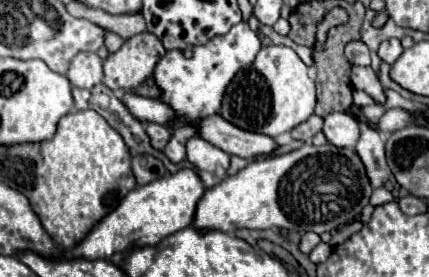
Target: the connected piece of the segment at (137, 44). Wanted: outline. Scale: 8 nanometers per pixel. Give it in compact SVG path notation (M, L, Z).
M150 32L136 34L128 38L118 52L108 54L104 60L102 82L110 90L134 90L140 82L152 76L152 68L164 52L160 40Z

